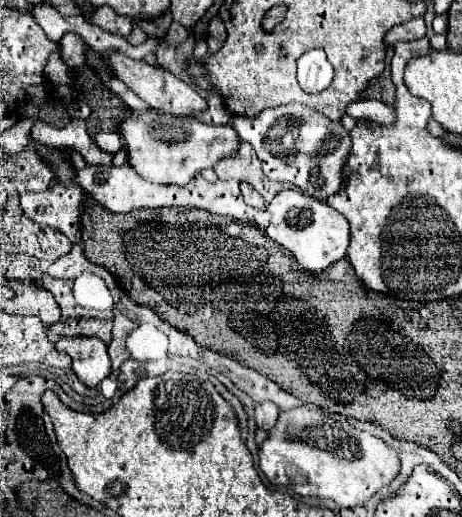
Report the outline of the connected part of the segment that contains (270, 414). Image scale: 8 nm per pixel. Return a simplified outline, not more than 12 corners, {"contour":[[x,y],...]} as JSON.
{"contour":[[273,402],[255,406],[257,426],[271,430],[279,418],[279,406]]}

